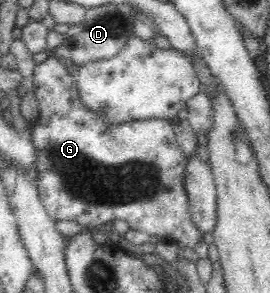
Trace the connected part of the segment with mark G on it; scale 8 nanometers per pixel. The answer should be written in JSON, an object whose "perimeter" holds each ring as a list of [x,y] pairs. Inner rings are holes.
{"perimeter":[[[57,55],[49,56],[44,62],[35,65],[34,75],[32,77],[32,91],[36,95],[36,100],[38,100],[38,117],[30,122],[29,127],[32,130],[32,135],[29,138],[31,139],[31,145],[35,149],[36,154],[35,169],[38,170],[37,190],[43,206],[47,209],[47,214],[54,222],[64,221],[66,219],[66,221],[76,221],[81,226],[96,228],[107,224],[108,221],[116,221],[120,225],[122,224],[125,229],[139,230],[148,236],[157,236],[158,239],[170,237],[172,241],[176,241],[179,248],[193,249],[196,244],[204,241],[204,235],[196,228],[196,225],[191,220],[191,213],[188,207],[188,194],[186,194],[186,188],[184,187],[184,176],[186,176],[189,159],[182,152],[182,148],[175,137],[174,126],[169,120],[147,118],[144,120],[128,121],[118,126],[106,126],[102,122],[102,118],[96,116],[96,113],[92,113],[82,106],[75,76],[68,73],[62,58],[59,58]]]}

